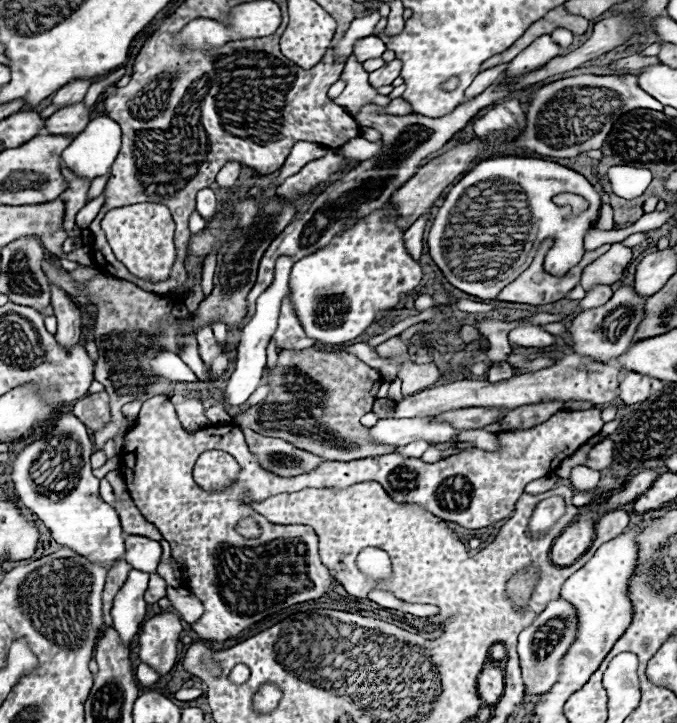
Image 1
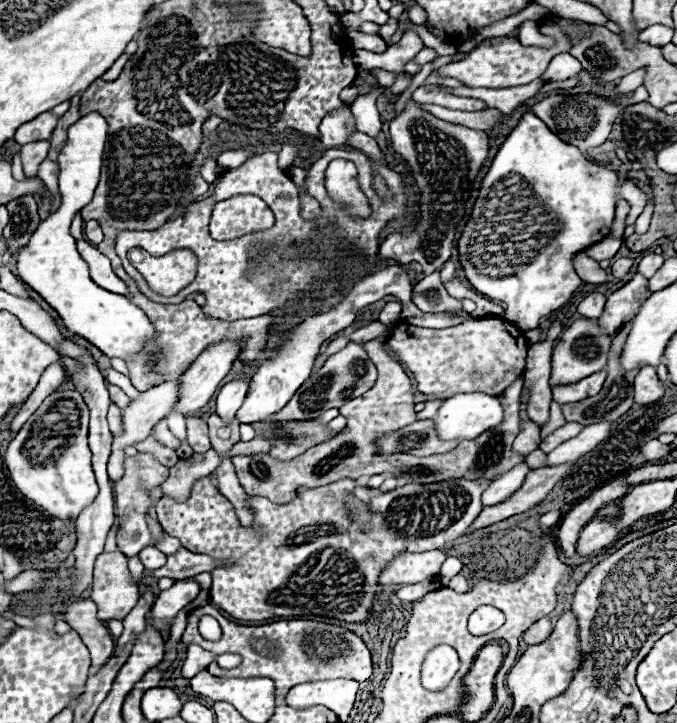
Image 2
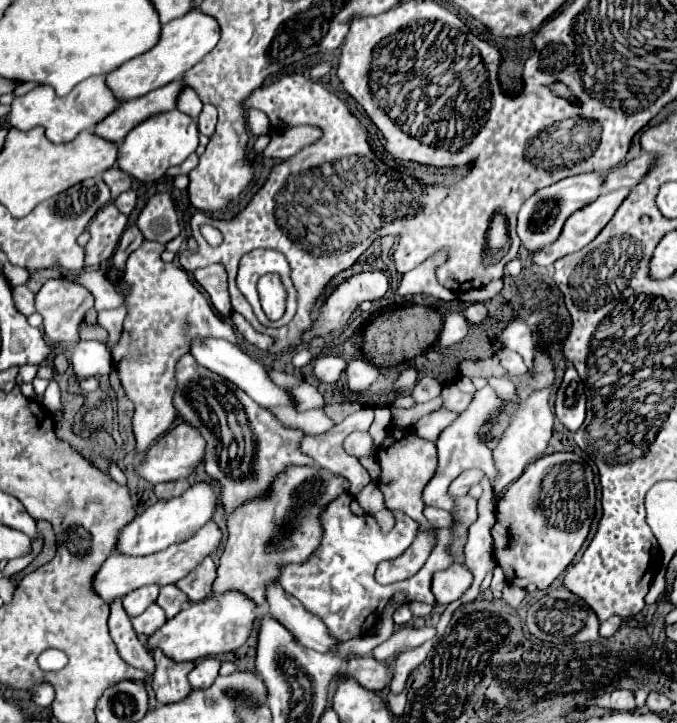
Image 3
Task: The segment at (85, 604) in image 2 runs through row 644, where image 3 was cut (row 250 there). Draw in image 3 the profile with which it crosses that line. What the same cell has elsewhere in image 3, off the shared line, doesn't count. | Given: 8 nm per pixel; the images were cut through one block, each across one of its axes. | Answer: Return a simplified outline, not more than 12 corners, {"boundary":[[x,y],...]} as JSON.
{"boundary":[[110,202],[90,222],[86,266],[114,254],[128,216]]}

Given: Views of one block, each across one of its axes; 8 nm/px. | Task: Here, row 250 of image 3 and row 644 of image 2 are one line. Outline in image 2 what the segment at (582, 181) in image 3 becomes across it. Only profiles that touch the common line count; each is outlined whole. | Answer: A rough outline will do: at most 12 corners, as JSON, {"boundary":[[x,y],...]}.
{"boundary":[[544,616],[524,632],[528,646],[544,642],[552,634]]}

